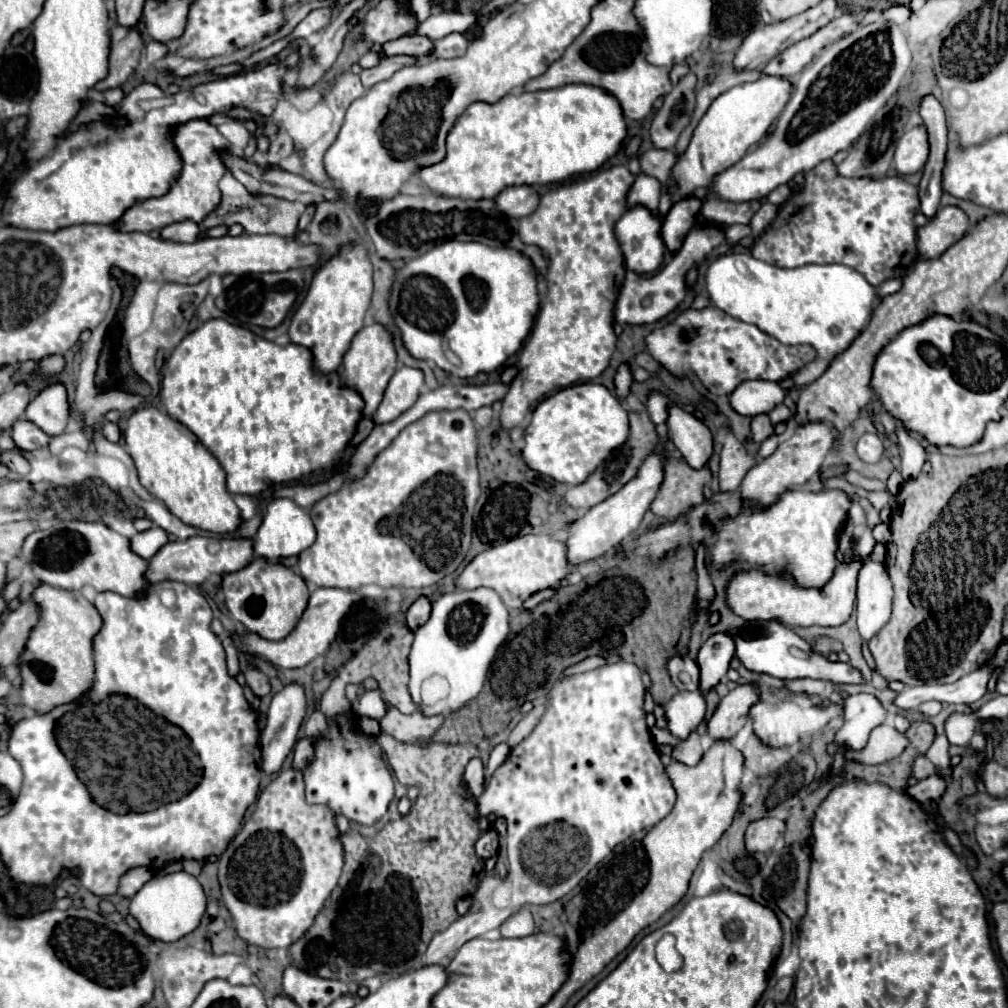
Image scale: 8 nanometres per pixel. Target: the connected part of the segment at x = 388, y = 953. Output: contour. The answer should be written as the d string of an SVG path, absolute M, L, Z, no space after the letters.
M381 732L377 740L383 746L395 778L401 784L417 786L419 796L407 816L389 822L373 838L363 838L353 830L341 836L345 866L339 884L325 900L309 932L289 948L295 966L321 978L339 978L347 984L361 984L363 980L377 974L399 976L419 968L427 950L427 942L431 942L437 932L443 932L447 926L451 926L451 922L455 922L455 918L459 918L455 902L475 892L475 878L483 868L475 854L475 842L481 836L481 830L477 820L467 810L469 802L463 784L463 770L467 762L473 756L479 756L477 746L439 742L411 746L397 742L385 732Z

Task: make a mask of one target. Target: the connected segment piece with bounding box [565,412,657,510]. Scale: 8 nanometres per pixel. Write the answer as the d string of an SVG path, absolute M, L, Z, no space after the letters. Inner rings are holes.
M629 412L629 426L631 426L631 430L629 430L627 442L615 454L611 454L583 484L577 484L577 486L573 486L573 488L567 490L565 502L569 506L573 506L575 510L585 510L585 508L597 506L599 502L603 502L609 496L613 496L615 492L619 492L619 488L623 488L637 474L639 464L647 458L647 454L657 444L657 432L655 432L655 426L649 420L647 412Z

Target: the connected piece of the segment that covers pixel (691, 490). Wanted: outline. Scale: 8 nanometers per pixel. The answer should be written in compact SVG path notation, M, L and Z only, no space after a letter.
M669 458L665 466L665 480L651 504L653 514L663 518L675 518L695 504L705 500L703 486L711 480L709 466L695 470L683 460Z

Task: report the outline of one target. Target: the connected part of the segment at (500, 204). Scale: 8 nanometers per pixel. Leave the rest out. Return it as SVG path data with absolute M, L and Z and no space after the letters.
M509 186L497 194L495 206L511 218L523 218L535 212L539 206L539 194L529 186Z

